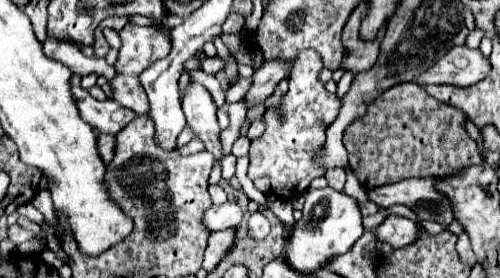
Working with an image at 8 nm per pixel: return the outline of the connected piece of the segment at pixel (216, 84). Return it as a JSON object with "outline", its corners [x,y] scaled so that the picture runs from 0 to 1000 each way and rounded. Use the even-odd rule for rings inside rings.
{"outline":[[[384,252],[378,263],[384,291],[398,295],[414,317],[436,385],[442,385],[450,371],[450,324],[444,309],[444,291],[450,277],[446,255],[434,263],[432,273],[412,266],[402,252]]]}

